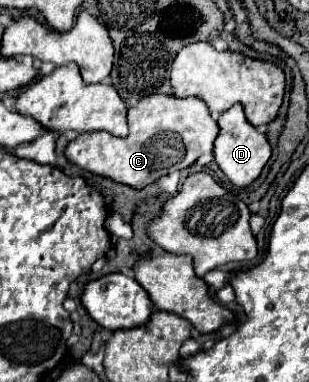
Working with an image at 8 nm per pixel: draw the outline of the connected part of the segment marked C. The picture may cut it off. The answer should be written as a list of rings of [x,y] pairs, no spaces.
[[[149,95],[141,99],[137,107],[129,109],[127,121],[129,135],[125,139],[107,131],[81,133],[67,145],[67,159],[85,171],[111,177],[113,181],[135,189],[143,189],[163,175],[189,167],[193,161],[197,161],[197,157],[213,153],[215,139],[219,135],[217,121],[211,117],[201,97],[179,99],[175,95]]]

